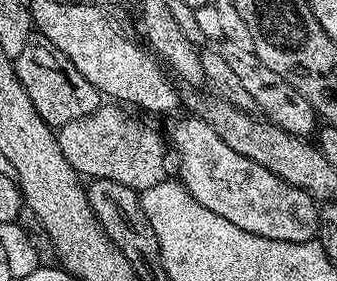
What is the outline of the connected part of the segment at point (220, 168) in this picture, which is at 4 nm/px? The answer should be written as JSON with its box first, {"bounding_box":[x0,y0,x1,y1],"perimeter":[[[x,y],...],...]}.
{"bounding_box":[169,117,320,243],"perimeter":[[[187,117],[179,119],[169,131],[169,147],[175,150],[175,159],[179,162],[178,182],[205,209],[217,213],[217,217],[225,217],[225,221],[233,221],[237,229],[245,229],[245,233],[257,233],[261,237],[269,237],[273,241],[289,241],[290,243],[310,243],[319,233],[320,204],[309,193],[281,181],[277,173],[269,173],[265,165],[257,165],[257,161],[249,161],[249,157],[241,157],[241,153],[233,153],[225,141],[213,128],[201,118]]]}

